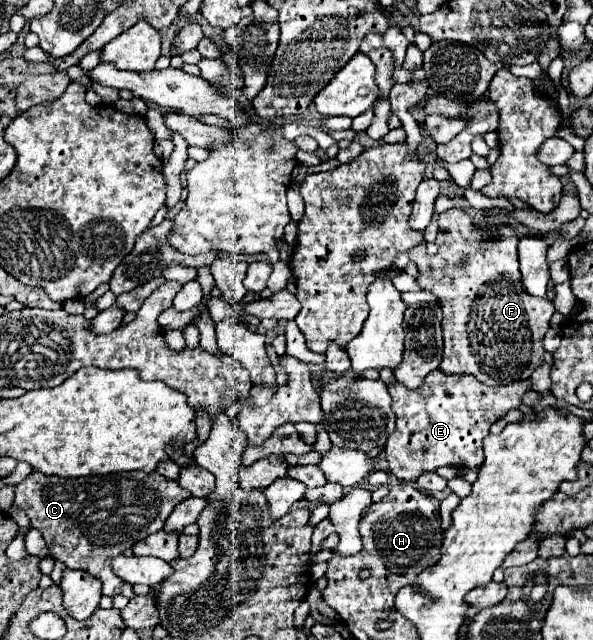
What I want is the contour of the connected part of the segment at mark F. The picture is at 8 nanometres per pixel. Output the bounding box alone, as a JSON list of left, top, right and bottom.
[409,209,555,387]

